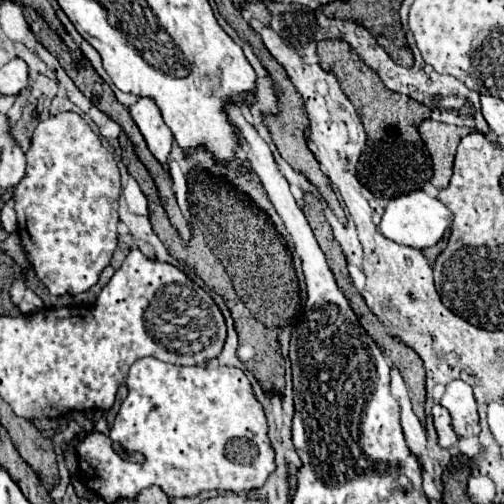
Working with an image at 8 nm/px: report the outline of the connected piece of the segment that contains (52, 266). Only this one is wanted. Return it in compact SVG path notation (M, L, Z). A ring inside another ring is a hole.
M59 113L41 121L33 131L31 147L25 157L27 171L25 177L15 185L13 195L21 245L37 277L53 295L83 293L97 283L99 273L109 265L117 247L117 209L121 193L117 163L79 113Z

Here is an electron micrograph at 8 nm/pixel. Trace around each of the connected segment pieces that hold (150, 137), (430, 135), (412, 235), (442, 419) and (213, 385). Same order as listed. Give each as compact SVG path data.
M139 97L137 103L129 107L129 111L139 131L143 133L151 153L155 155L157 161L165 165L169 151L171 151L171 143L173 143L173 133L165 125L157 103L151 97Z
M425 119L419 125L421 139L431 155L433 161L433 179L431 183L437 189L443 189L449 185L451 173L453 173L453 159L455 159L455 149L463 137L463 133L469 133L471 129L467 127L457 127L457 125L447 125L441 121Z
M419 189L407 195L389 199L385 213L381 217L381 223L379 223L379 233L399 245L425 249L425 247L433 247L443 237L451 221L453 221L453 213L439 199L429 197L423 189Z
M433 405L431 417L433 417L433 423L435 423L437 437L439 437L439 447L443 447L443 445L449 447L449 445L459 441L459 437L455 437L453 429L451 429L451 417L449 417L447 409L443 409L441 405Z
M145 357L145 359L139 359L137 363L133 363L131 365L131 371L129 371L129 377L139 377L139 381L127 381L127 389L129 389L129 393L127 393L127 399L123 401L123 405L121 405L121 409L119 409L119 413L117 413L117 417L115 417L115 425L113 425L113 429L111 429L111 439L115 441L115 443L119 443L121 445L121 449L127 453L127 455L133 455L133 453L141 453L143 457L145 457L145 461L143 463L133 463L131 459L125 459L125 457L121 457L119 453L115 453L113 451L113 441L111 439L107 439L105 435L101 435L101 433L97 433L97 431L93 431L93 433L89 433L83 441L81 441L81 445L79 445L79 471L81 471L81 481L91 489L91 491L95 491L97 495L101 495L107 503L115 503L115 501L119 501L119 499L131 499L131 497L135 497L135 493L139 493L141 489L145 489L145 487L151 487L151 485L159 485L167 495L171 495L171 497L195 497L195 495L199 495L199 491L207 491L207 489L219 489L219 491L233 491L233 493L241 493L241 491L251 491L251 489L257 489L257 487L263 487L265 485L265 481L267 481L267 477L275 471L275 451L273 451L273 447L271 447L271 441L269 441L269 437L267 437L267 419L265 419L265 411L263 411L263 405L257 401L257 397L255 397L255 393L253 393L253 387L251 387L251 383L249 383L249 379L245 377L245 373L241 371L241 369L237 369L237 367L221 367L221 365L213 365L213 369L211 367L181 367L181 365L171 365L171 363L163 363L163 361L159 361L159 359L155 359L155 357Z

